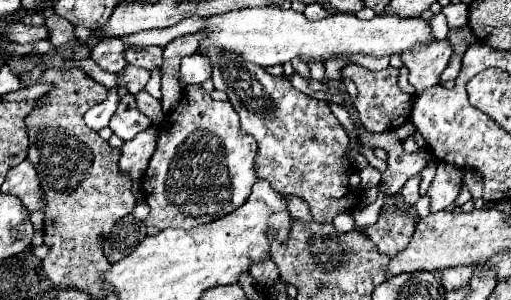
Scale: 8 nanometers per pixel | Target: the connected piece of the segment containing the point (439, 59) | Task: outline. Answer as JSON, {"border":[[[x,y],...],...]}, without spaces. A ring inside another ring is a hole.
{"border":[[[447,39],[433,41],[431,45],[417,45],[401,55],[403,65],[409,69],[409,83],[421,93],[433,85],[439,85],[439,77],[449,63],[453,49]]]}

